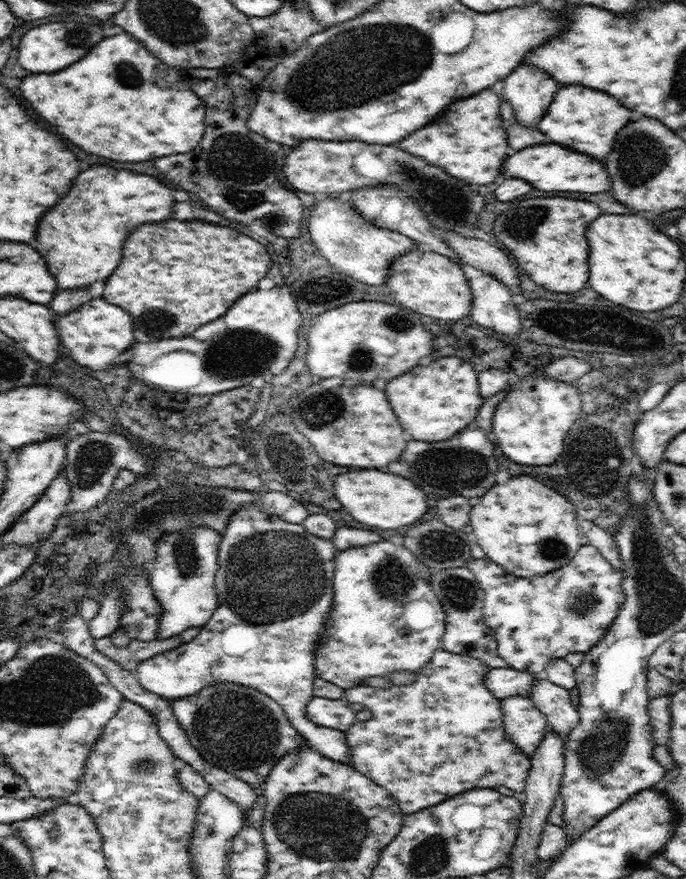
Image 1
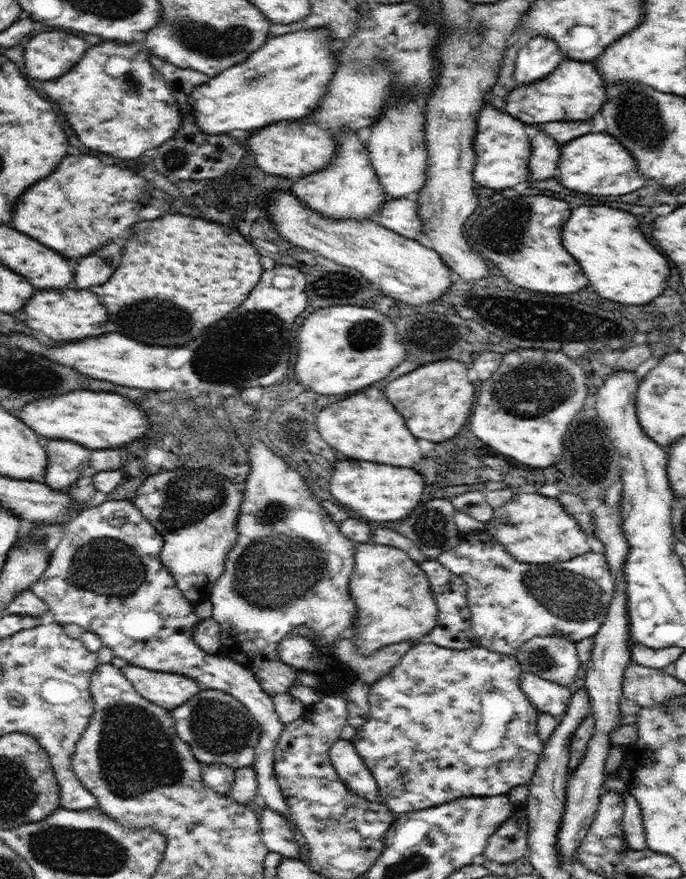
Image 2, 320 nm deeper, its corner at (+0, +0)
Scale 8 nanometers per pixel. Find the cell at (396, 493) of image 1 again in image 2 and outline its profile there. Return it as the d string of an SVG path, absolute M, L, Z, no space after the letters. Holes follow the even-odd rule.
M338 460L338 466L334 468L332 482L330 482L330 494L350 510L354 510L358 516L366 520L376 522L394 522L400 518L406 518L424 498L424 480L416 470L412 468L400 468L400 466L388 466L388 464L370 464L364 460Z

